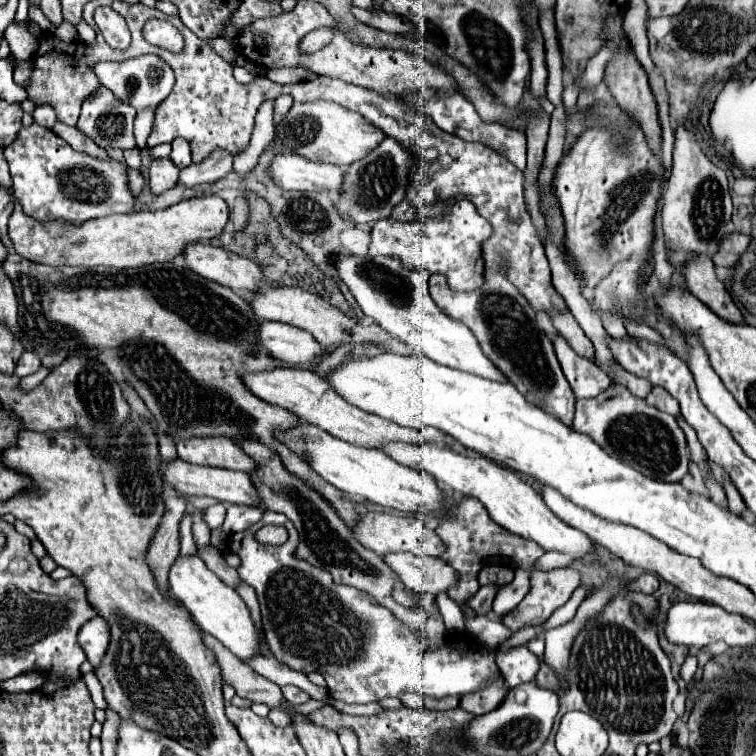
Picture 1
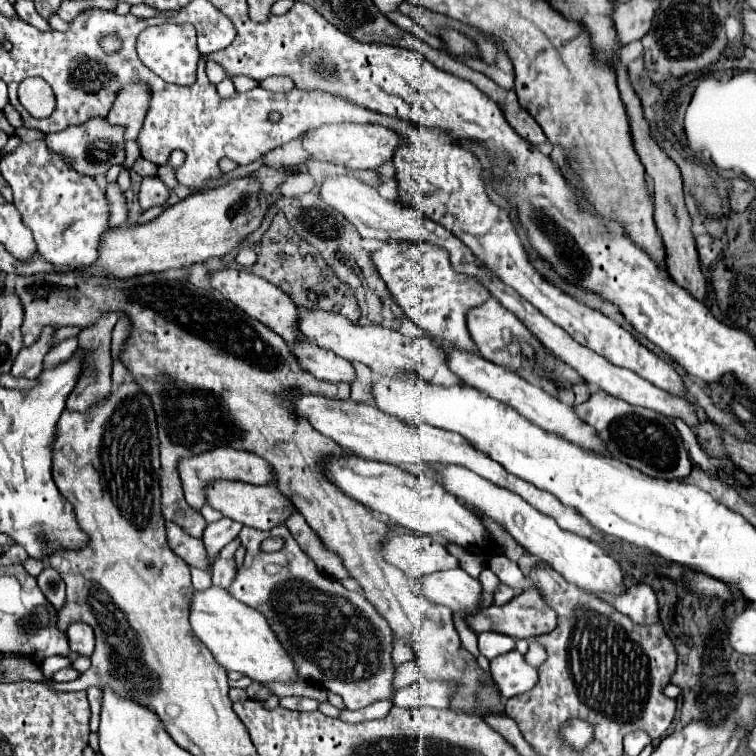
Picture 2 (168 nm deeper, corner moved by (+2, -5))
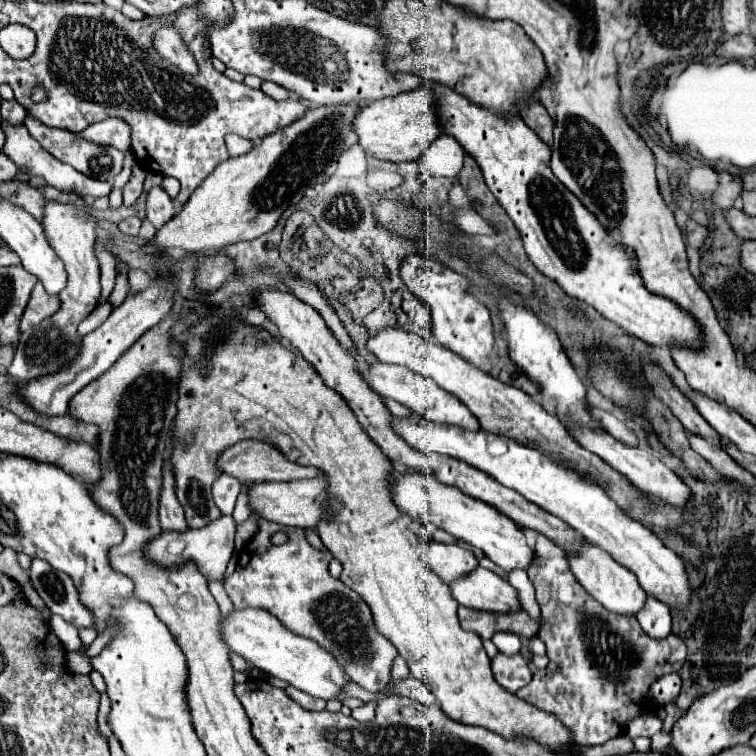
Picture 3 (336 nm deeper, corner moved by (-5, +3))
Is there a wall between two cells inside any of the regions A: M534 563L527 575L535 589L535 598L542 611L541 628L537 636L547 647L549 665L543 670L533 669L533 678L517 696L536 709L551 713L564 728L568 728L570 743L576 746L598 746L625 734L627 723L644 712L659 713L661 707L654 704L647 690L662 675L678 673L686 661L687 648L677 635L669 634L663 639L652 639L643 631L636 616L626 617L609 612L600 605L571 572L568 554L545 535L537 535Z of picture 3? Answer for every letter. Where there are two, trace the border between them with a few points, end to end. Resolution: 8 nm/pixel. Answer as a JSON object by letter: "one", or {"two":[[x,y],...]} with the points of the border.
{"A":"one"}

